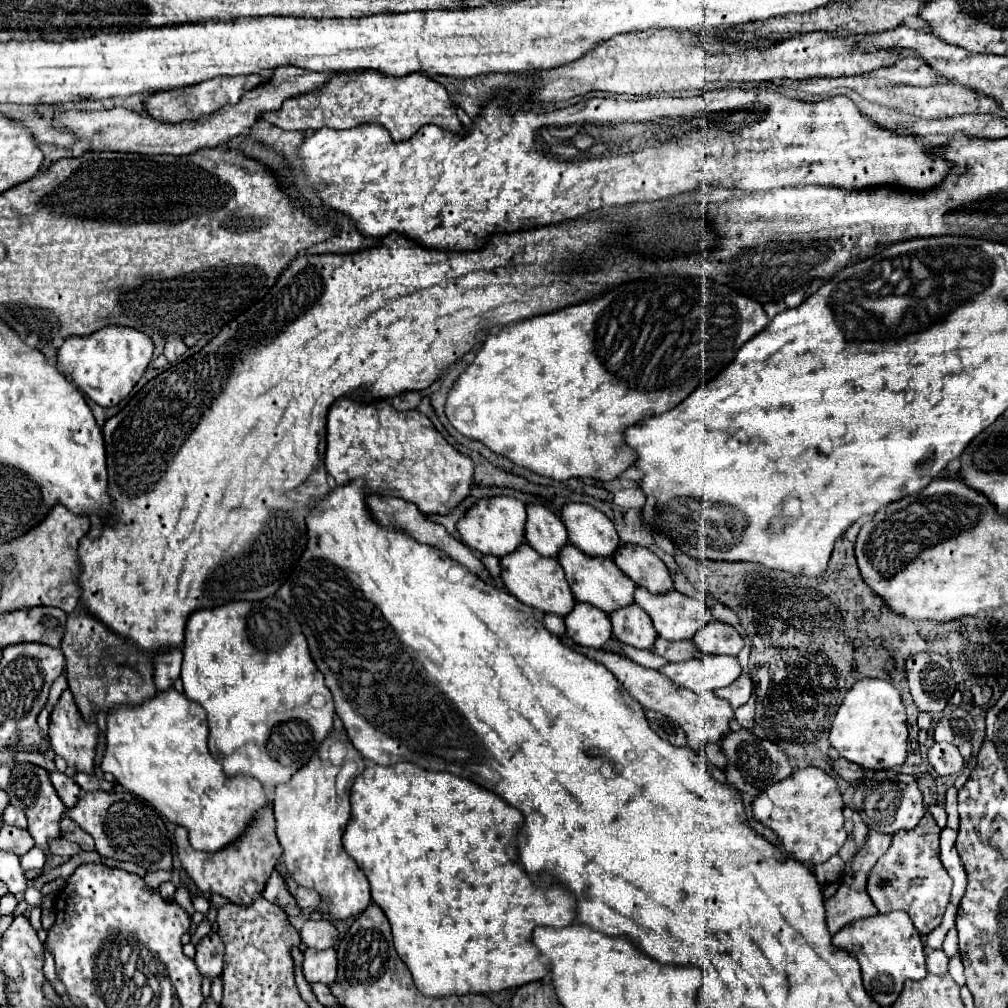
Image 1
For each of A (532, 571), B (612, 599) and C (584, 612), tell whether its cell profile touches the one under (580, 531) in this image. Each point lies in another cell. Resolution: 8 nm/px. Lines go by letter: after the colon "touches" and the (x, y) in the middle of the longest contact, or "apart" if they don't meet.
A: apart
B: touches (587, 555)
C: apart

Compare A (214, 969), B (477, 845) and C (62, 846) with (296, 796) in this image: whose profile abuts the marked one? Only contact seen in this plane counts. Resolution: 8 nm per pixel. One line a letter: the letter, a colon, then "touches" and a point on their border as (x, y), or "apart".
A: apart
B: touches (344, 832)
C: apart

